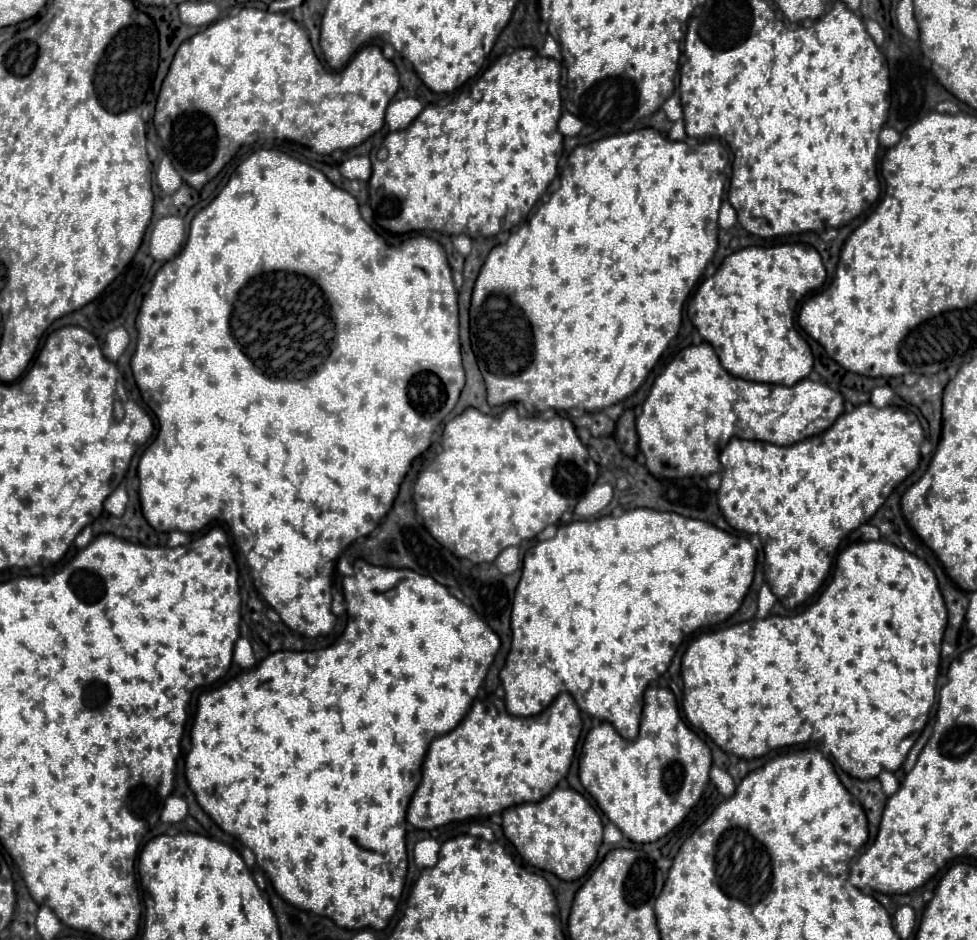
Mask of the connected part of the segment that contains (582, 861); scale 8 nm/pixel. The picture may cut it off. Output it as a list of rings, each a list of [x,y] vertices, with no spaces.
[[[557,786],[543,800],[511,806],[501,816],[503,816],[503,832],[515,844],[517,852],[521,854],[521,858],[525,862],[537,866],[537,868],[551,870],[561,880],[569,882],[569,880],[581,878],[589,870],[589,866],[595,862],[595,858],[597,858],[597,850],[601,846],[601,840],[603,840],[601,818],[597,814],[597,810],[589,804],[589,800],[583,794],[579,794],[577,790],[573,790],[573,788],[559,788]]]

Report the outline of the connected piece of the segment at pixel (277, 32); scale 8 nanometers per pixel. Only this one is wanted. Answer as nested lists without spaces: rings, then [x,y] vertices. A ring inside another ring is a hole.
[[[243,8],[237,16],[209,24],[177,48],[157,98],[153,124],[175,170],[191,188],[201,190],[243,144],[267,136],[299,142],[319,154],[331,154],[337,148],[347,150],[365,142],[385,124],[385,110],[397,88],[397,68],[381,54],[379,46],[365,46],[343,70],[327,72],[315,56],[305,28],[291,14]]]

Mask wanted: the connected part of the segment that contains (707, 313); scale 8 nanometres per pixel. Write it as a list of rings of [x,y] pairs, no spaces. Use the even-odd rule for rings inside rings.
[[[781,244],[781,246],[751,246],[739,252],[733,252],[723,260],[719,270],[703,280],[695,290],[693,298],[687,304],[687,312],[699,334],[709,342],[721,366],[743,380],[767,382],[793,386],[799,380],[807,378],[813,368],[813,354],[805,338],[795,328],[795,310],[797,304],[811,292],[819,290],[825,282],[825,266],[819,252],[809,244]]]

